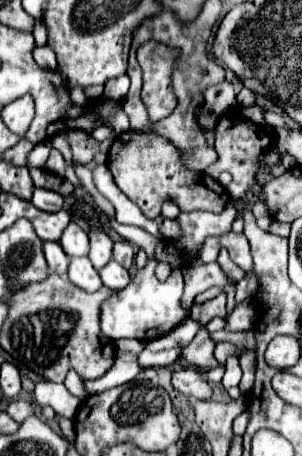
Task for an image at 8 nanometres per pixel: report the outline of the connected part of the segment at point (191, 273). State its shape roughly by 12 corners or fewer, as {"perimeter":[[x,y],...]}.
{"perimeter":[[217,262],[185,266],[183,308],[207,288],[235,284]]}

